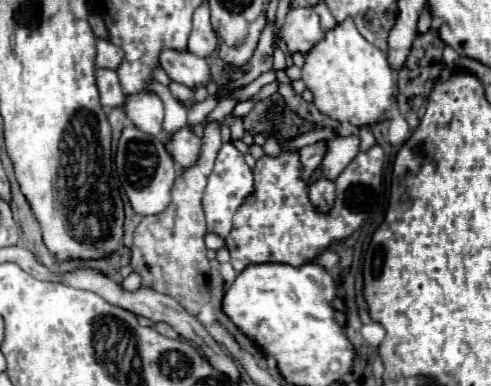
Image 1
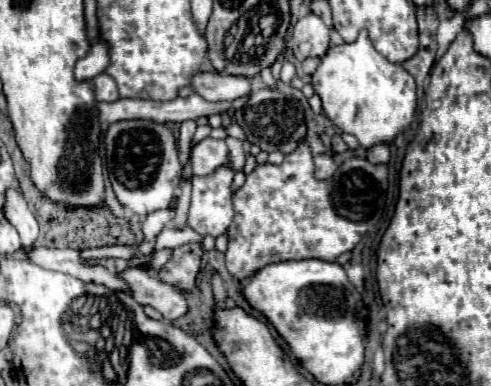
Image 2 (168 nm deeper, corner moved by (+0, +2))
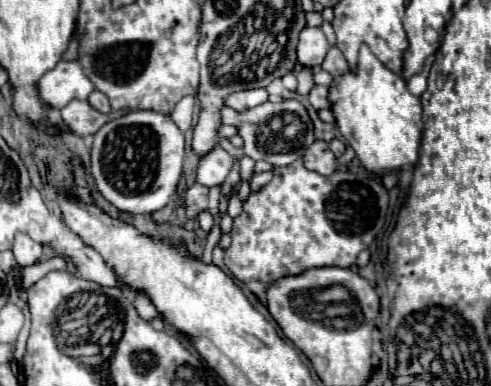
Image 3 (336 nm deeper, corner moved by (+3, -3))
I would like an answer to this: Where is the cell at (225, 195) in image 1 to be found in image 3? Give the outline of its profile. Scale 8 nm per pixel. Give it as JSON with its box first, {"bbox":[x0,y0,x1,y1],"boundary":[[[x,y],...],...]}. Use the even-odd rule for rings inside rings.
{"bbox":[186,184,208,220],"boundary":[[[194,184],[186,190],[186,216],[198,220],[204,210],[208,210],[208,186]]]}

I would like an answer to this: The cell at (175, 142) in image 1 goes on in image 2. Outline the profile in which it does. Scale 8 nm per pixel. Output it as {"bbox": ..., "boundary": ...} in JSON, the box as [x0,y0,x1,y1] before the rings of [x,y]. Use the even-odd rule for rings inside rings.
{"bbox":[191,137,229,175],"boundary":[[[207,137],[193,147],[191,163],[193,163],[193,175],[211,175],[219,167],[229,163],[229,149],[225,141]]]}

